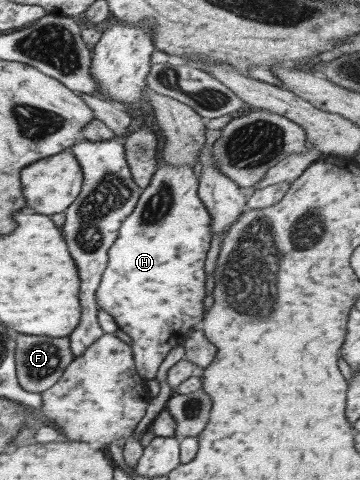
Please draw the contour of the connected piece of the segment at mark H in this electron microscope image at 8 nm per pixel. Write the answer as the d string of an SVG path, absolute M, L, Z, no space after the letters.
M166 165L161 166L151 179L149 186L142 189L138 203L133 210L133 213L123 222L120 227L119 236L117 236L115 242L109 247L108 250L108 266L105 268L105 272L102 274L101 284L99 290L95 292L96 303L100 308L106 310L115 320L119 330L125 332L133 343L131 344L132 353L134 354L134 361L137 372L146 381L153 380L157 374L157 368L164 358L167 356L169 351L178 345L184 344L184 339L188 337L191 332L195 332L196 324L204 319L205 313L203 310L203 300L206 297L205 294L205 262L207 257L207 251L209 250L212 236L210 234L210 218L211 216L207 213L203 202L199 199L198 194L199 181L193 167L191 165Z

